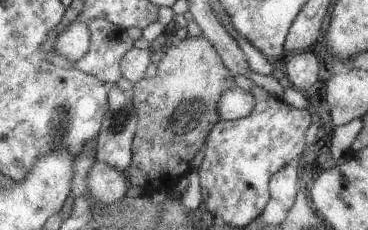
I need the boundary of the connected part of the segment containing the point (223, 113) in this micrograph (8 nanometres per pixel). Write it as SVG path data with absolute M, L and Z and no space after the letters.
M237 86L226 89L216 103L219 121L233 121L248 116L254 106L253 96Z

